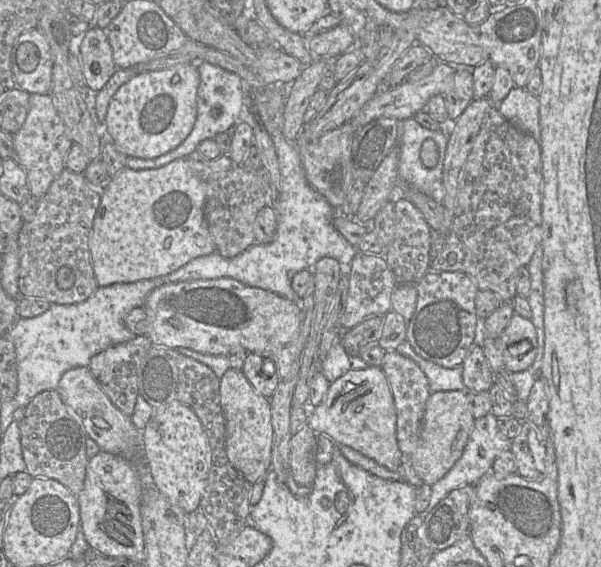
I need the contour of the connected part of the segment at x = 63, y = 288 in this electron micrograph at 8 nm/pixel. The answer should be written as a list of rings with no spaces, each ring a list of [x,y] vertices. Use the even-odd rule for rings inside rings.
[[[64,169],[52,182],[46,194],[38,200],[33,220],[23,223],[16,234],[20,261],[18,285],[21,297],[43,299],[50,304],[77,304],[87,300],[97,290],[89,239],[100,201],[101,190],[91,186],[83,173]]]

